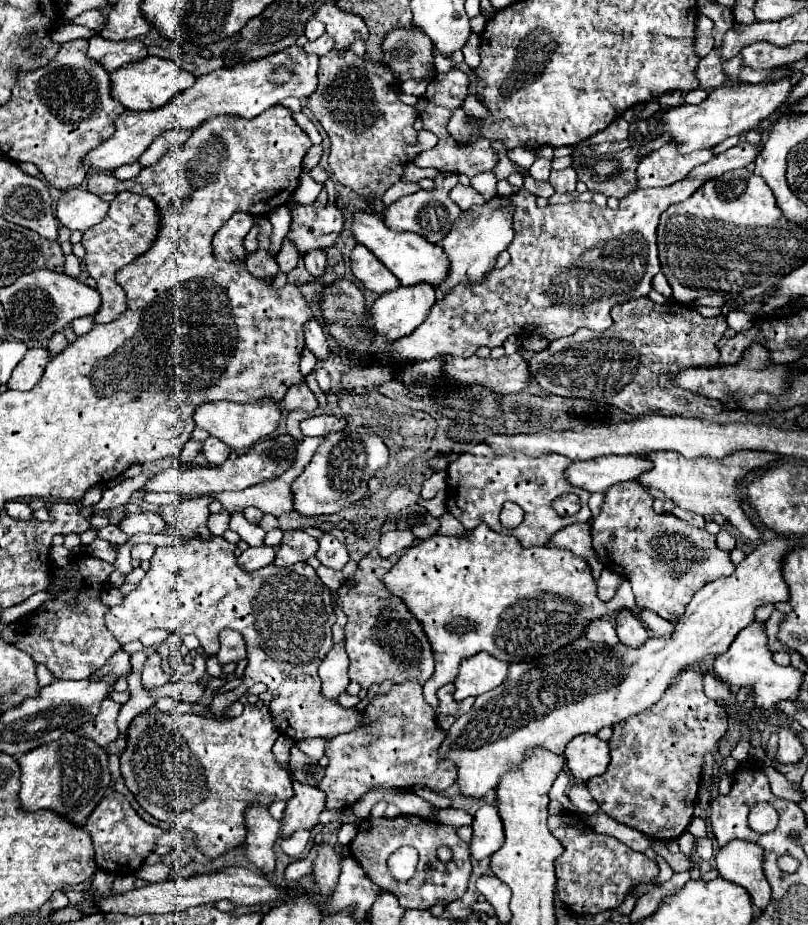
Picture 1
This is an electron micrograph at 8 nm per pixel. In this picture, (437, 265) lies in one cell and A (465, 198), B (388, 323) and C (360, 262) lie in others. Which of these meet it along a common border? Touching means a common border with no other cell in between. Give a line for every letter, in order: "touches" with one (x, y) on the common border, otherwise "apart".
A: apart
B: touches (420, 282)
C: touches (381, 262)

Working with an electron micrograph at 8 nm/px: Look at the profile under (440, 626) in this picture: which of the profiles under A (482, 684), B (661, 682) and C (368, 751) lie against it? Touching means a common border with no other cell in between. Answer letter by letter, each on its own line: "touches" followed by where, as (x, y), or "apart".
A: touches (475, 654)
B: touches (549, 653)
C: touches (426, 702)

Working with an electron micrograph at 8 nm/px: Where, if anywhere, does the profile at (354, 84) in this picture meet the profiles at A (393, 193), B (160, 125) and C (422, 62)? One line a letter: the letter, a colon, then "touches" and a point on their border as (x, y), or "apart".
A: touches (387, 190)
B: touches (317, 80)
C: touches (391, 72)

